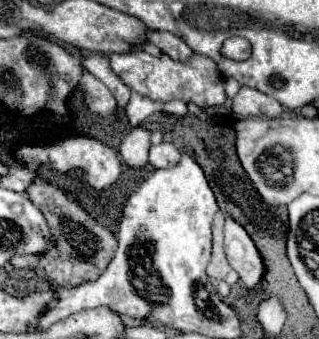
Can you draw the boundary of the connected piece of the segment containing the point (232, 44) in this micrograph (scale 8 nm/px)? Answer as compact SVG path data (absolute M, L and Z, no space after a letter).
M241 36L229 38L223 46L225 46L223 56L239 56L243 60L247 60L251 56L251 44L245 38L241 38Z

